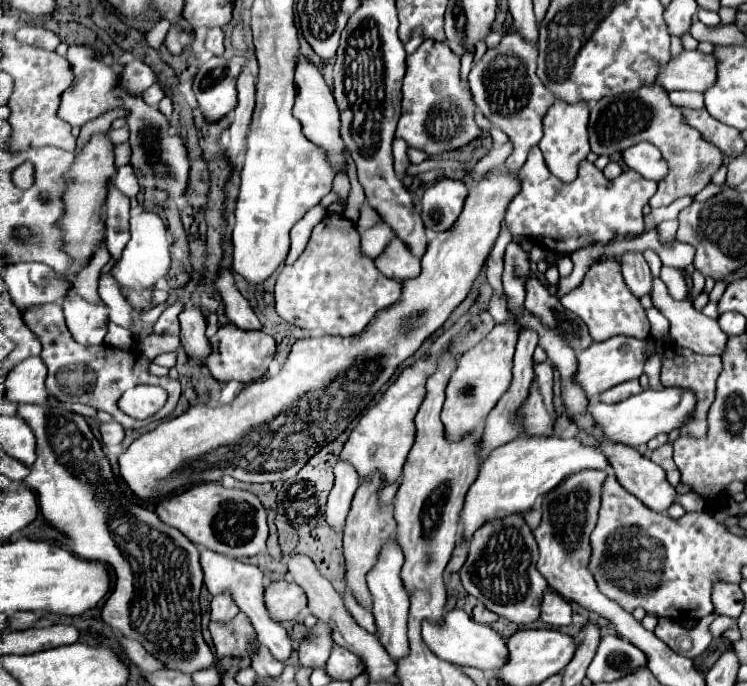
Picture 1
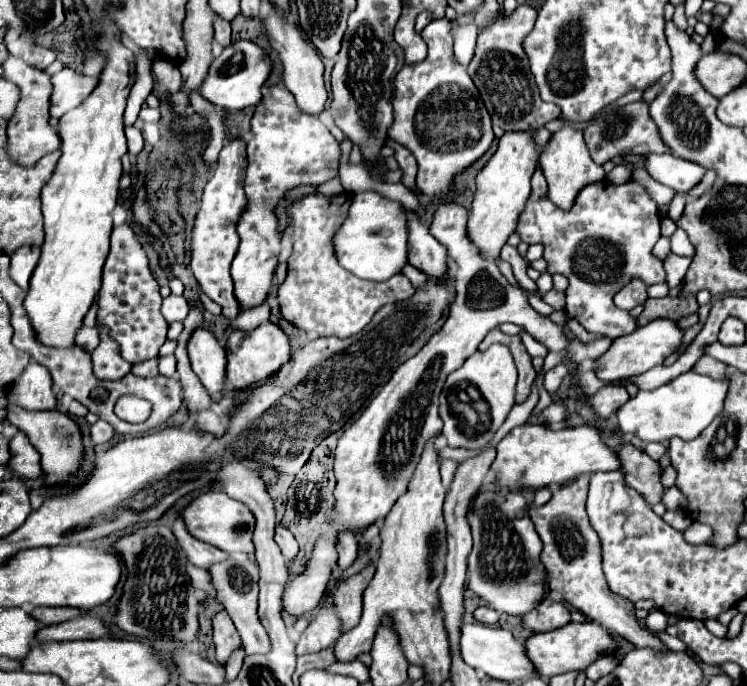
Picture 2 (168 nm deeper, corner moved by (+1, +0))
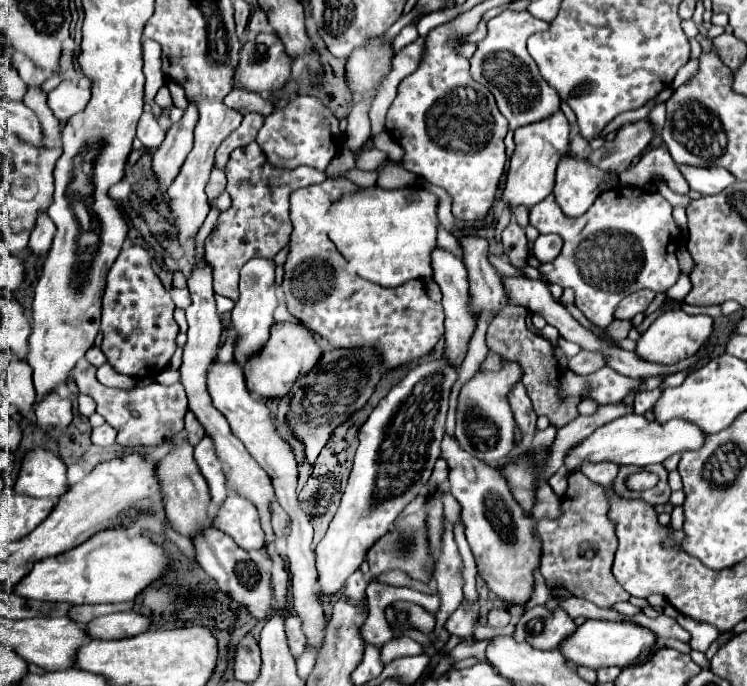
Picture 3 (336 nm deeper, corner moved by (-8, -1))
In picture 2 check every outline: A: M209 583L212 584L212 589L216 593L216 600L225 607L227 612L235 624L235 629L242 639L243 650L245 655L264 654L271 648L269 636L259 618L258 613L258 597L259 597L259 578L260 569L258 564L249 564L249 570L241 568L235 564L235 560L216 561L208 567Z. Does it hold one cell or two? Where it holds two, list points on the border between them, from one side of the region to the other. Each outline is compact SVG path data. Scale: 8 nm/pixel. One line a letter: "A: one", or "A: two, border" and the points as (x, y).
A: one

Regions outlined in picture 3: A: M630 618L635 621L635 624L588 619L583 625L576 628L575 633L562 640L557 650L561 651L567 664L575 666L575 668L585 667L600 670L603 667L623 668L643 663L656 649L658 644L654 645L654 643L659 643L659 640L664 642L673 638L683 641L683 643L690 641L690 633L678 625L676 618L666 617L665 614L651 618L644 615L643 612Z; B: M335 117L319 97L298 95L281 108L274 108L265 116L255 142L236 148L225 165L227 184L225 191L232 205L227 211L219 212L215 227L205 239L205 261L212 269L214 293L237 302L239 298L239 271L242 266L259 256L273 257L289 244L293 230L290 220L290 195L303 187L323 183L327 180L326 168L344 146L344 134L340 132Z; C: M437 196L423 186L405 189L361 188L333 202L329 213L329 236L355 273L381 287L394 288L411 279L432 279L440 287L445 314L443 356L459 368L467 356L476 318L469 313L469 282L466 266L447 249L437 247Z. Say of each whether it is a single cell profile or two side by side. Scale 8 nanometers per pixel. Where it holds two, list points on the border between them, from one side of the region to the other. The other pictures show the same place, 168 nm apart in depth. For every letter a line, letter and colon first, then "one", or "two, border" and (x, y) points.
A: two, border (635, 624), (647, 627), (658, 640)
B: two, border (254, 142), (265, 158), (277, 168), (291, 169), (307, 165), (325, 172)
C: two, border (436, 245), (430, 251), (431, 278)

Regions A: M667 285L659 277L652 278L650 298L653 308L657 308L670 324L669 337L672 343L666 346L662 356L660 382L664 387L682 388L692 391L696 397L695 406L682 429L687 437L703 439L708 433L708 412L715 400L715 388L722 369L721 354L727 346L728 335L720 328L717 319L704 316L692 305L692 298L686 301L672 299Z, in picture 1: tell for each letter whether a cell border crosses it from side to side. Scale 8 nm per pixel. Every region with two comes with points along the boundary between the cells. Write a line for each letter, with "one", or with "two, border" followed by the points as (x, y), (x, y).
A: two, border (672, 343), (698, 353), (720, 356)

